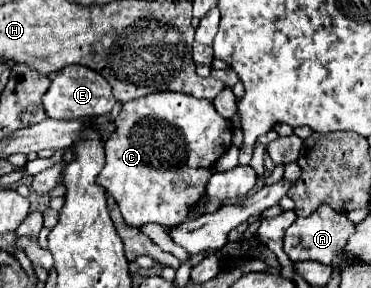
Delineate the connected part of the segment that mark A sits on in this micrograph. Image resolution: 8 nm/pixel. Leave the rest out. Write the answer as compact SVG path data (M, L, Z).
M319 205L317 211L313 211L309 217L297 217L295 223L285 231L285 253L291 261L319 261L325 265L331 265L333 259L343 255L343 249L349 241L349 237L355 233L355 223L341 211L331 209L329 205Z

